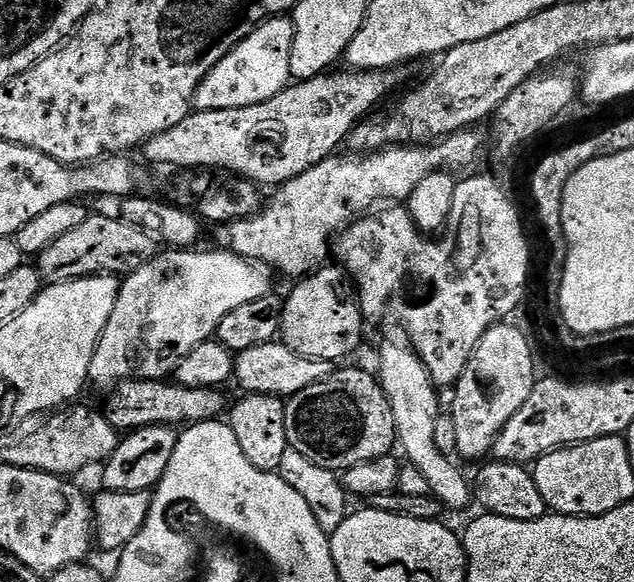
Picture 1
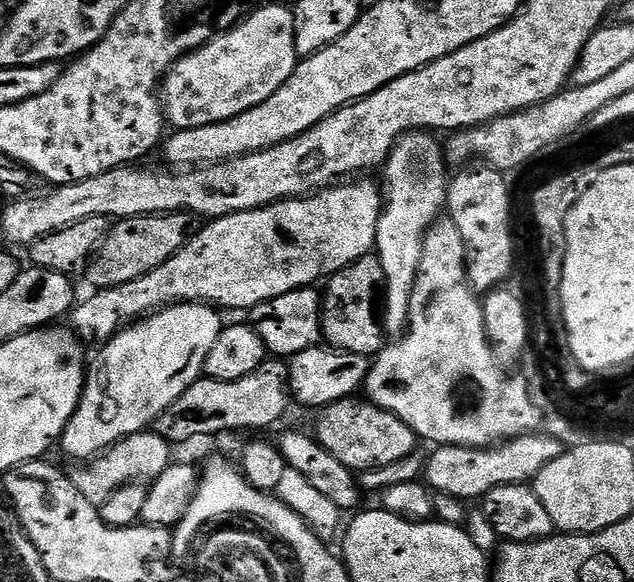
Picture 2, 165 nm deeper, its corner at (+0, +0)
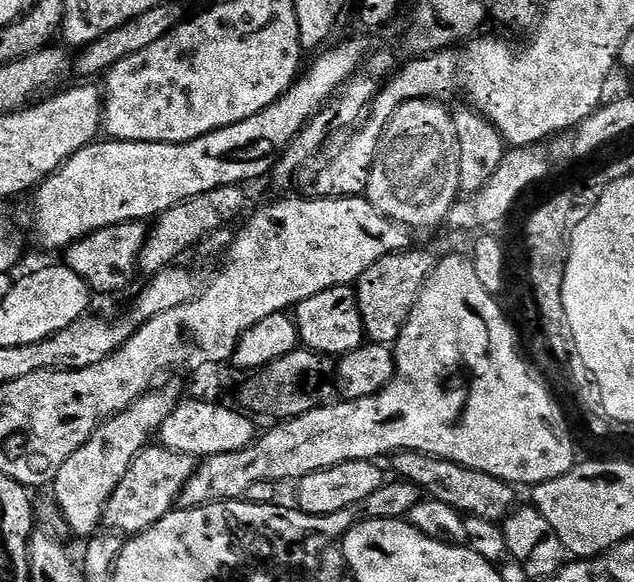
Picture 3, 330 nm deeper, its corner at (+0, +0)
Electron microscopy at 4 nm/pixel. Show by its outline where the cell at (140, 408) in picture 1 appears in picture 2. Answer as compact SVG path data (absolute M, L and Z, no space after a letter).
M268 358L254 370L254 374L246 374L246 378L238 378L234 382L218 382L201 378L159 416L155 422L154 430L162 438L166 438L169 444L179 446L187 440L196 440L199 436L220 436L223 432L236 432L239 428L268 428L276 424L288 412L290 405L290 393L288 390L289 365L280 358Z

